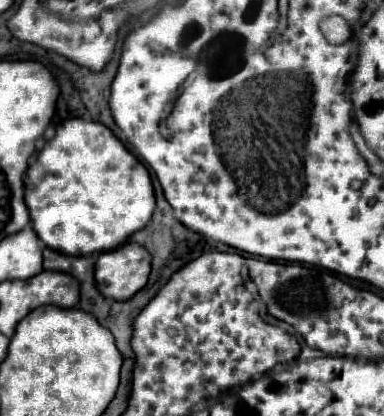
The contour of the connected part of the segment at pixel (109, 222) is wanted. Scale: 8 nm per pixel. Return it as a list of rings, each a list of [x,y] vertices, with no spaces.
[[[66,118],[56,126],[56,136],[46,142],[38,160],[26,174],[26,206],[38,238],[56,252],[70,256],[88,256],[108,252],[126,242],[136,230],[142,230],[156,208],[150,174],[124,144],[100,122],[86,118]]]

